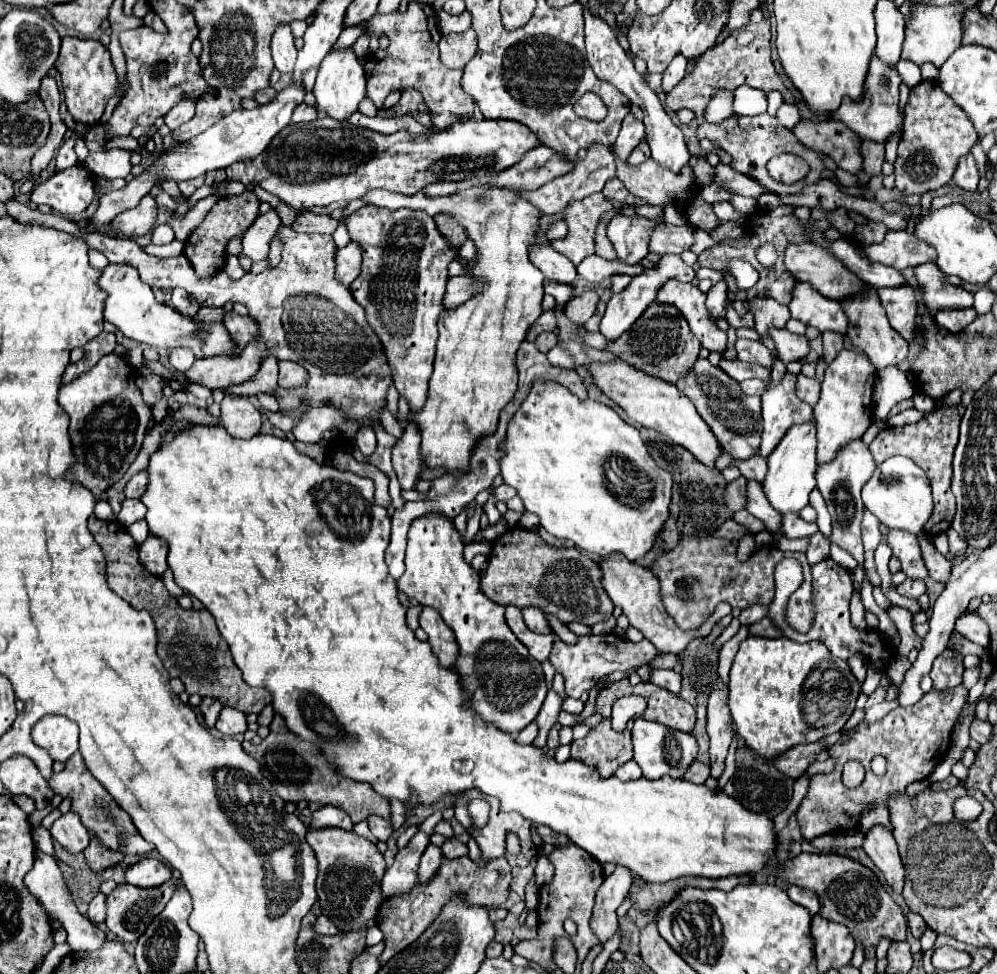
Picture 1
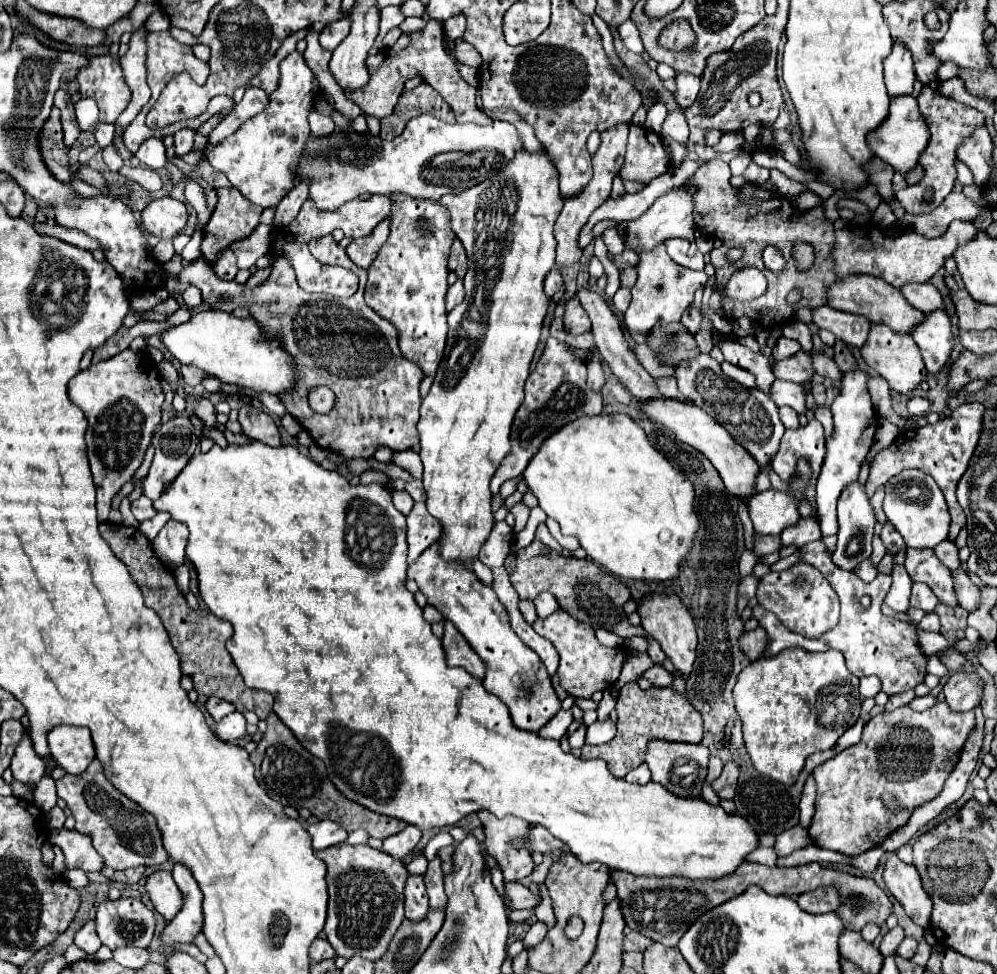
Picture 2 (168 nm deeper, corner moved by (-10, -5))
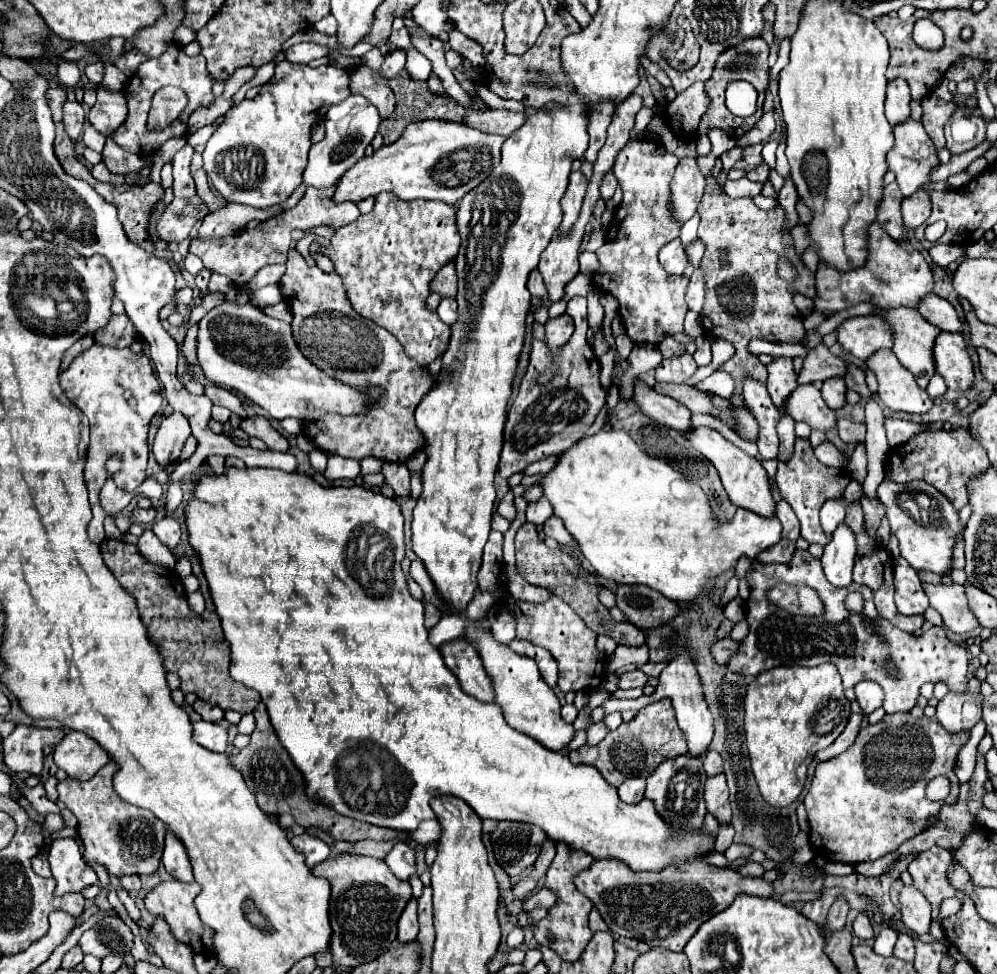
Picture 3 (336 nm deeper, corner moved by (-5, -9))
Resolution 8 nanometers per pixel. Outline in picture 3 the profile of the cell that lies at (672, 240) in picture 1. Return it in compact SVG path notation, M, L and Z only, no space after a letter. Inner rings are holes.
M673 239L671 243L667 243L659 251L659 263L661 263L661 267L667 273L671 273L671 275L683 275L683 271L687 267L687 255L685 255L681 239Z

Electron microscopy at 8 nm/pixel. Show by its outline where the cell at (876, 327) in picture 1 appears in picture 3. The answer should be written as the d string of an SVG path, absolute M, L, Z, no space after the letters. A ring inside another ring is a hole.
M881 349L871 355L867 367L877 375L879 399L893 411L905 413L927 413L933 407L933 399L915 383L911 371L907 371L895 357L893 351Z

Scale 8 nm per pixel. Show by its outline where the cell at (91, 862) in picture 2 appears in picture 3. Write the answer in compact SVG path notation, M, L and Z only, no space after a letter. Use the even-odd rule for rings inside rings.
M55 839L51 849L49 849L49 865L51 865L51 873L55 879L55 895L65 895L65 893L81 893L85 887L91 887L97 883L97 875L95 871L83 861L81 857L81 849L77 845L77 841L73 839Z

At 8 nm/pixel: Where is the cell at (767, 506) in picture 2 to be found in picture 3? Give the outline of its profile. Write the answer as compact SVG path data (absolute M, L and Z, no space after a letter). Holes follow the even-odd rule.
M623 429L599 431L563 451L555 469L541 479L541 485L555 515L563 519L567 531L579 543L581 553L599 575L615 583L647 585L671 601L685 603L697 599L717 575L733 569L743 555L755 559L781 539L777 517L765 519L747 509L737 509L733 519L719 521L699 485L685 481L663 459L643 453Z

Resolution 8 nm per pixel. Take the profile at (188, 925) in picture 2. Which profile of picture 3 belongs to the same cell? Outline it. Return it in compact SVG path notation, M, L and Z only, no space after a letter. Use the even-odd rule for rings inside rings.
M171 831L165 835L165 851L163 851L163 865L165 869L179 881L193 881L193 873L191 873L191 863L187 857L187 851L183 847L183 843L171 835Z

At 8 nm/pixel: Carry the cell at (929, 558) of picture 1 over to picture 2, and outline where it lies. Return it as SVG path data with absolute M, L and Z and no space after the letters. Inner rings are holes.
M964 569L952 571L952 577L954 577L954 583L956 583L958 603L960 603L966 611L974 611L974 609L978 607L978 601L980 601L978 587L970 581L970 577L968 577L968 573L966 573Z

